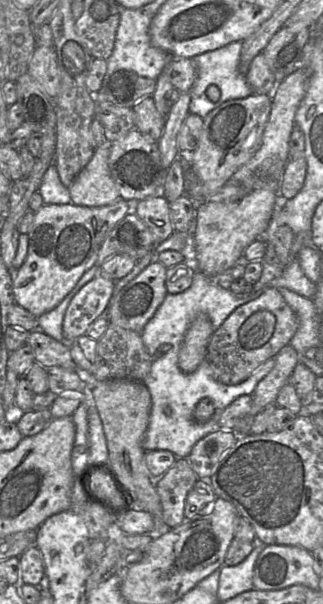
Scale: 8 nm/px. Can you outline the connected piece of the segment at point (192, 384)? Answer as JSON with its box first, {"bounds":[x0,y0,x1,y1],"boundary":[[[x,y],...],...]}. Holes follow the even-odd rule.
{"bounds":[141,269,275,458],"boundary":[[[197,269],[190,287],[181,293],[168,293],[153,317],[145,325],[141,337],[152,357],[150,373],[143,381],[152,399],[149,425],[142,442],[142,447],[146,452],[168,450],[177,458],[187,458],[193,446],[200,439],[220,428],[218,422],[223,410],[238,397],[252,395],[257,384],[274,368],[275,357],[261,364],[242,383],[224,385],[213,378],[206,359],[193,373],[184,373],[178,367],[178,355],[185,334],[192,321],[199,314],[204,313],[209,316],[215,332],[236,308],[249,301],[247,295],[243,298],[236,297],[229,289],[217,285]],[[203,398],[212,400],[215,413],[208,422],[198,425],[193,422],[193,411],[197,403]],[[166,406],[171,410],[169,415],[165,414]]]}

